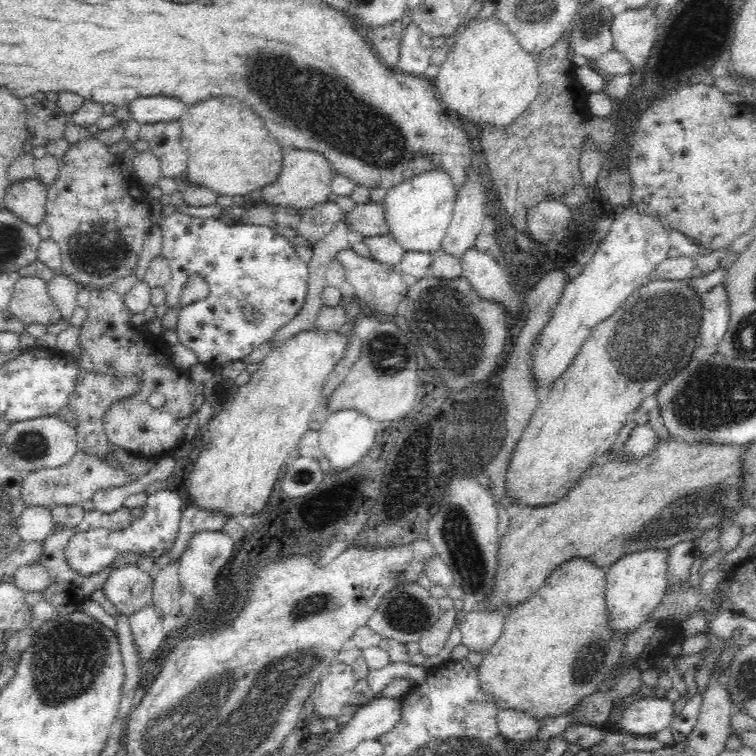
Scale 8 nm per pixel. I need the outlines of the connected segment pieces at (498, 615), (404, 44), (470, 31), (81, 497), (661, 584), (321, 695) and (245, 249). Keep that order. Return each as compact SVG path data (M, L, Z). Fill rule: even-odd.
M476 608L461 616L461 643L474 652L486 653L499 639L504 626L505 613L494 609Z
M413 22L409 23L402 35L400 58L395 70L423 76L424 71L432 64L432 49L432 37L420 31Z
M494 14L485 19L471 18L465 30L456 36L439 73L431 81L453 116L498 127L516 121L536 98L540 86L534 59Z
M77 450L72 460L56 468L41 468L24 473L19 492L24 504L28 506L45 506L54 508L58 505L81 504L100 489L119 487L131 480L129 468L91 456L82 450Z
M668 549L636 551L634 554L621 556L621 559L608 566L605 599L610 629L627 636L648 621L651 612L664 597L668 585L666 554Z
M334 660L330 665L328 673L320 680L311 692L309 699L309 708L316 708L316 712L320 716L340 716L342 708L350 703L350 698L354 692L354 686L356 686L356 677L354 676L352 667L346 665L339 660Z
M183 208L176 210L171 215L168 215L160 224L162 233L162 246L161 255L166 257L168 264L171 268L171 277L166 281L166 284L162 286L165 294L165 305L168 309L178 309L178 326L176 326L176 333L178 333L179 343L184 345L196 353L196 357L200 364L206 365L210 368L227 364L236 360L243 360L246 356L250 355L258 346L261 346L264 342L274 337L274 334L282 328L282 326L292 322L294 316L298 315L300 308L304 305L307 295L307 278L309 275L309 265L300 260L300 257L296 254L294 243L288 241L282 234L272 230L272 228L266 225L257 224L244 224L239 222L235 225L226 225L216 213L213 216L194 217L183 212ZM190 274L201 274L205 281L208 283L209 293L203 300L196 300L192 304L184 305L179 308L178 302L180 299L180 292L182 292L182 286L186 284L186 280L190 278Z

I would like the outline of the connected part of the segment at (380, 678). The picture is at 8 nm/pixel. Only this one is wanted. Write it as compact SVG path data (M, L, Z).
M406 662L388 663L382 668L370 669L367 676L371 691L374 695L380 695L382 689L389 686L395 679L415 679L416 683L424 682L427 669L422 665L412 665Z

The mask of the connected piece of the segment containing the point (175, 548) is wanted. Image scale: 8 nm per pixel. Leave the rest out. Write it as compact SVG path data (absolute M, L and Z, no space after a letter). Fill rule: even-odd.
M198 505L188 506L182 511L179 533L171 548L170 559L180 560L187 542L193 534L202 531L219 531L228 519L228 515L224 515L222 512L206 511Z

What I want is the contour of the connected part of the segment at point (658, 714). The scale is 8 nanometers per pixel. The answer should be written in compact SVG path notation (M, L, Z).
M647 697L628 703L617 725L622 732L651 736L668 728L674 717L671 701L664 697Z

